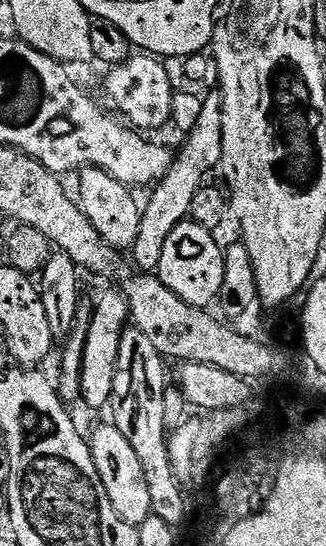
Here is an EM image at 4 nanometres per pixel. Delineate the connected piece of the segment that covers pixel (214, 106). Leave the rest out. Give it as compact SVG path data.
M219 88L213 90L201 100L200 111L194 121L192 130L187 132L185 143L174 158L172 166L164 178L158 180L151 190L151 197L142 209L140 228L137 230L136 241L130 250L137 267L144 273L157 270L160 256L168 234L176 225L183 222L190 214L192 199L205 184L204 175L221 164L223 157L223 115L222 92Z

